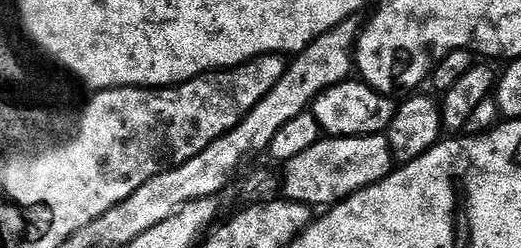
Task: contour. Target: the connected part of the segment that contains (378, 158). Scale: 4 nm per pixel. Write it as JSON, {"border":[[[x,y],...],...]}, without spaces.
{"border":[[[389,135],[332,136],[318,140],[316,146],[304,150],[304,154],[296,154],[296,158],[285,161],[283,168],[286,169],[280,172],[280,188],[287,200],[311,206],[333,206],[361,188],[380,182],[395,167]]]}

